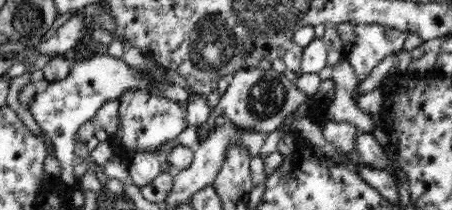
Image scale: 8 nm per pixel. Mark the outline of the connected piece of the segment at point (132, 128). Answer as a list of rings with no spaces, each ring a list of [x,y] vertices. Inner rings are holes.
[[[128,89],[117,97],[119,104],[119,131],[109,137],[113,149],[126,149],[130,155],[139,151],[154,153],[162,156],[161,148],[177,139],[188,126],[185,103],[167,99],[155,93],[147,93],[144,89]],[[158,149],[158,150],[157,150]]]

